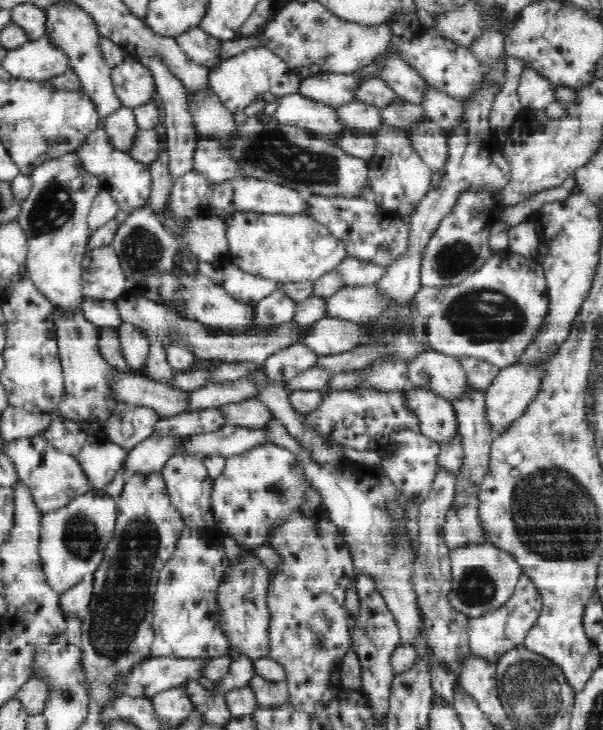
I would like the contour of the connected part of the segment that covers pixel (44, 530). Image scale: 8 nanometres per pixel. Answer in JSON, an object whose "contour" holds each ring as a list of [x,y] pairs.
{"contour":[[[88,491],[68,506],[43,513],[39,545],[40,565],[48,587],[62,597],[87,576],[94,576],[103,564],[108,546],[116,533],[118,505],[112,496]]]}

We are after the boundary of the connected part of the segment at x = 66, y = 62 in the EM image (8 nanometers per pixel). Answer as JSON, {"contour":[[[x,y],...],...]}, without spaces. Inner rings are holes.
{"contour":[[[50,33],[15,50],[10,50],[2,64],[16,79],[51,84],[55,79],[75,74],[70,56],[52,39]]]}

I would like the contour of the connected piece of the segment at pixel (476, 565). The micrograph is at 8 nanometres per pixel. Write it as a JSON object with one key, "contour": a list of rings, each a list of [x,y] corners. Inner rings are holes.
{"contour":[[[492,544],[469,546],[452,552],[452,580],[454,581],[451,604],[469,619],[478,618],[481,614],[504,606],[525,576],[523,567],[516,558]]]}

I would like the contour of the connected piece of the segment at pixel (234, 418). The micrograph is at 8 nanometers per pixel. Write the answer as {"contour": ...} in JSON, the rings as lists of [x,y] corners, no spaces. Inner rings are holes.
{"contour":[[[262,399],[224,406],[228,424],[248,429],[266,429],[274,422],[274,411]]]}

